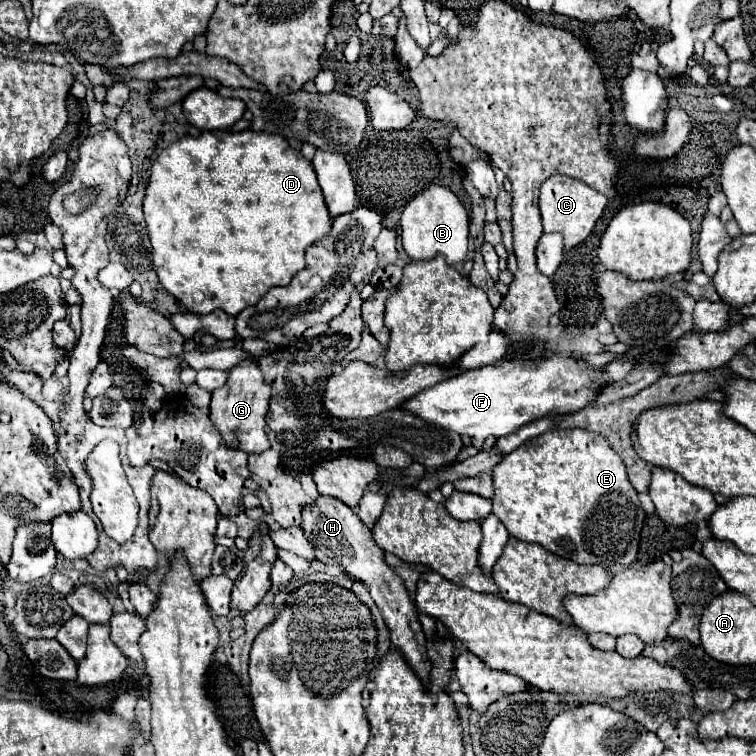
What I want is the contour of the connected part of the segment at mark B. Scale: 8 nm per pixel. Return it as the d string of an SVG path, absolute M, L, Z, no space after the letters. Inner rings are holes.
M429 186L423 194L415 196L401 214L401 236L403 248L411 256L411 260L427 260L435 254L443 254L447 264L457 264L465 260L467 254L467 230L469 216L459 198L443 188L443 186Z

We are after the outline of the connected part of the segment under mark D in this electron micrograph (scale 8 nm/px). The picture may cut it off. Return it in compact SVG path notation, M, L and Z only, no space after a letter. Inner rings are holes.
M253 130L203 132L199 138L185 136L183 140L167 146L151 166L149 186L147 186L147 194L143 200L143 214L145 214L145 222L147 222L147 234L149 234L149 240L153 246L153 264L157 268L159 282L165 286L165 290L171 292L187 310L191 310L195 314L209 314L209 312L221 308L231 316L237 316L243 308L259 302L267 294L269 288L287 286L291 282L291 278L299 270L305 268L305 250L311 244L315 244L317 240L325 238L329 234L331 222L333 222L311 162L299 150L293 150L283 136L267 134L267 132L253 132Z

